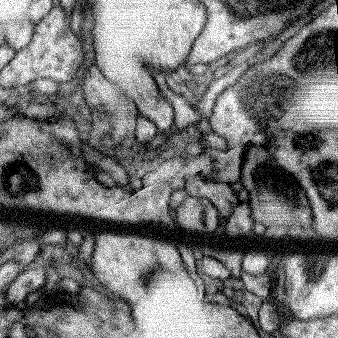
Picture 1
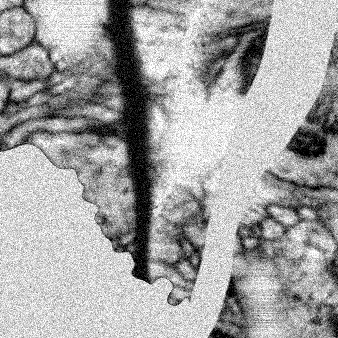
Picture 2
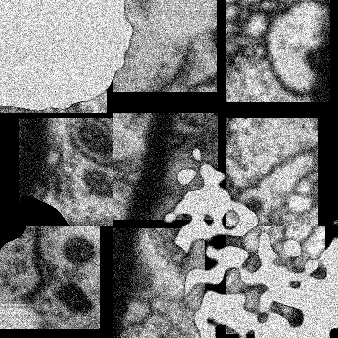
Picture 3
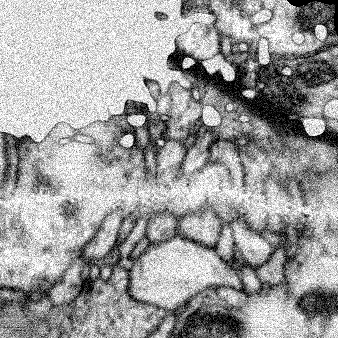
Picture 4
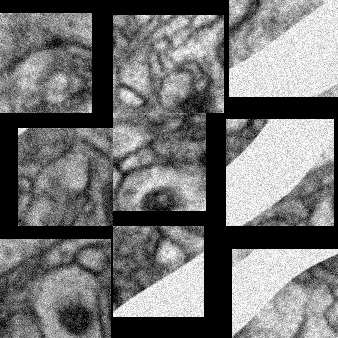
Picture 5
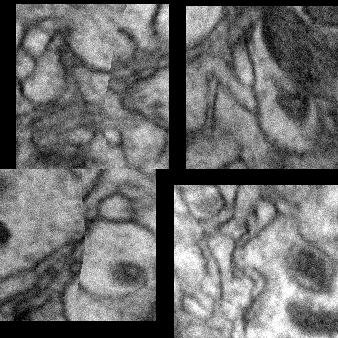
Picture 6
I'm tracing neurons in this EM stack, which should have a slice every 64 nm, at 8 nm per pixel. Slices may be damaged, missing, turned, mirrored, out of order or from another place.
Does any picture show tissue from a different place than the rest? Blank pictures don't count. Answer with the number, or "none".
none

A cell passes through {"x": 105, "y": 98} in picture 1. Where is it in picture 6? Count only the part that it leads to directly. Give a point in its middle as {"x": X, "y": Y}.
{"x": 100, "y": 88}

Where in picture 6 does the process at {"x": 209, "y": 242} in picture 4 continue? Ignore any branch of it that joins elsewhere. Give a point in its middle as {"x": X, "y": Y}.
{"x": 185, "y": 258}

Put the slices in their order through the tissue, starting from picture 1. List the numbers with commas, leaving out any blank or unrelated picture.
1, 5, 3, 6, 2, 4

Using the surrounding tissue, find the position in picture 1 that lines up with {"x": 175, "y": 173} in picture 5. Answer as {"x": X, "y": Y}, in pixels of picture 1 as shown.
{"x": 15, "y": 142}

